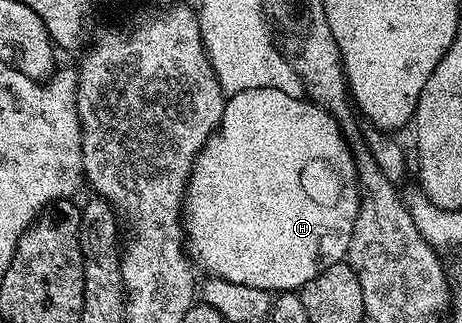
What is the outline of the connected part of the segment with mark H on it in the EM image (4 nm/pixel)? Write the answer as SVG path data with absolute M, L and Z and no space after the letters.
M255 87L232 94L225 102L225 110L217 129L207 139L205 146L193 164L189 176L189 186L185 188L183 206L183 236L187 242L187 252L198 266L202 265L206 274L222 277L231 283L243 283L245 287L259 287L270 291L299 291L322 269L342 264L346 260L351 243L351 231L355 227L355 215L359 211L361 190L357 188L357 161L337 120L323 111L313 101L301 95L294 95L275 87Z

